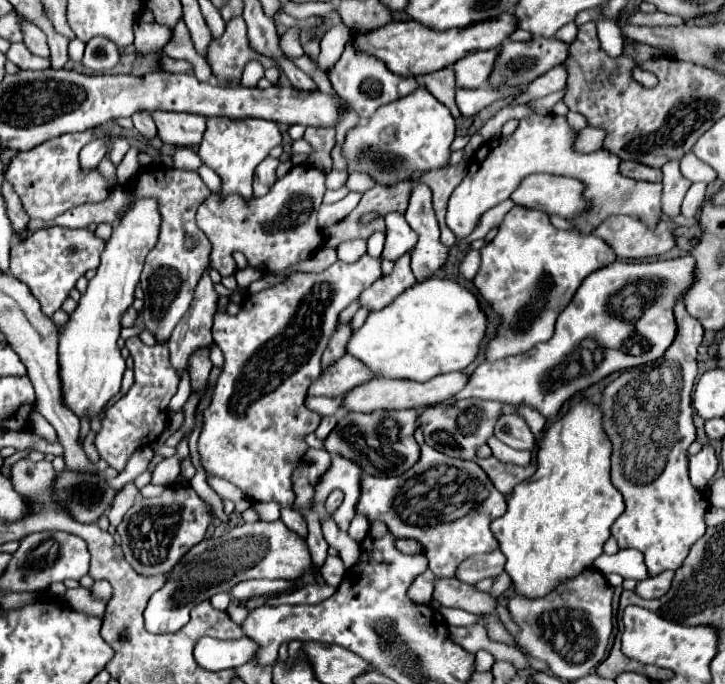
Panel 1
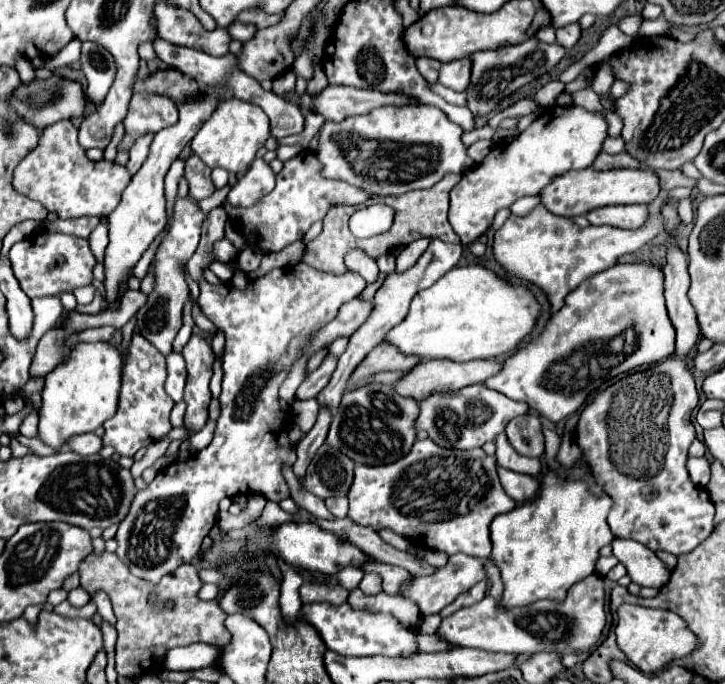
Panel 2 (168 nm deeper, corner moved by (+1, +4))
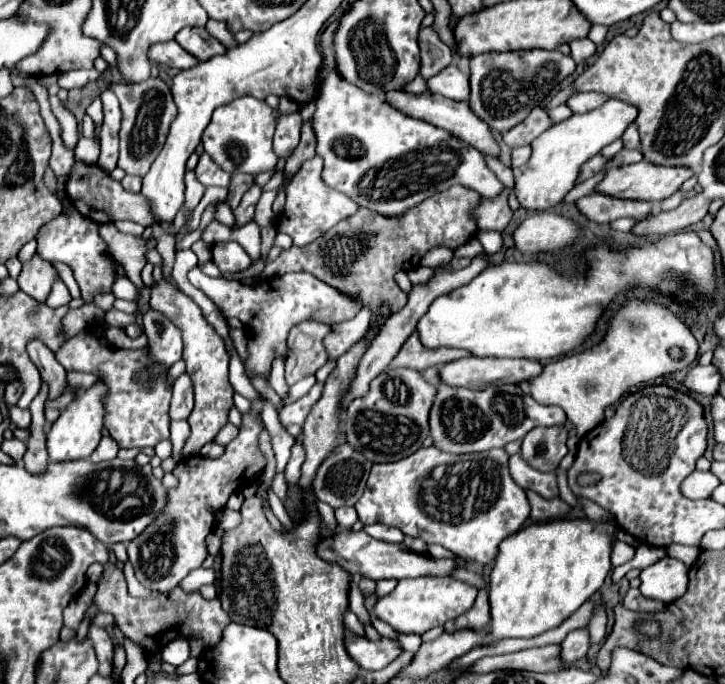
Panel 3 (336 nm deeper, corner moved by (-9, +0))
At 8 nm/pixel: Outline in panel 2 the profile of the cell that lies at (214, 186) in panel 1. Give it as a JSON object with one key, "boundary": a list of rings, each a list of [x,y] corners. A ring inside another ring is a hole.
{"boundary":[[[223,168],[212,170],[211,179],[216,189],[221,189],[228,184],[229,172]]]}

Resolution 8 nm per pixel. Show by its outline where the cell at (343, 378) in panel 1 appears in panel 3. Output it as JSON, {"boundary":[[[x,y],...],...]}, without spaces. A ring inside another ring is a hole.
{"boundary":[[[417,331],[405,341],[405,345],[401,347],[401,351],[397,353],[397,357],[391,361],[389,367],[409,367],[415,371],[425,371],[427,367],[435,367],[435,365],[443,365],[449,361],[455,361],[459,357],[467,357],[471,355],[469,351],[459,351],[459,349],[449,349],[449,347],[439,347],[439,349],[427,349],[423,347],[423,343],[419,343],[419,335]]]}

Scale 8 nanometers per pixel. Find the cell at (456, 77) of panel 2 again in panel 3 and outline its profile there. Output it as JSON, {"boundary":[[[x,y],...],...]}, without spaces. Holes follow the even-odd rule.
{"boundary":[[[447,65],[439,75],[427,79],[427,91],[439,93],[447,99],[465,101],[469,97],[469,75],[457,65]]]}

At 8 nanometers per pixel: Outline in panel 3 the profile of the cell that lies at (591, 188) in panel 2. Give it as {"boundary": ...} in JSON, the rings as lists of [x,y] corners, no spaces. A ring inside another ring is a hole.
{"boundary":[[[643,159],[641,163],[633,163],[633,165],[611,167],[607,177],[597,185],[595,191],[603,191],[607,195],[621,197],[621,199],[643,199],[643,201],[655,203],[655,201],[671,197],[675,191],[679,191],[683,181],[687,181],[693,175],[695,175],[695,169],[691,167],[663,167],[663,165],[653,165]]]}

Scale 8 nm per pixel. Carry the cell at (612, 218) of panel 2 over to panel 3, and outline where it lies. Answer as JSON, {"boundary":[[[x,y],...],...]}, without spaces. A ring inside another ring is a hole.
{"boundary":[[[589,193],[575,201],[577,209],[595,223],[611,223],[619,217],[635,217],[643,219],[651,211],[649,201],[631,201],[631,199],[615,199],[603,193]]]}

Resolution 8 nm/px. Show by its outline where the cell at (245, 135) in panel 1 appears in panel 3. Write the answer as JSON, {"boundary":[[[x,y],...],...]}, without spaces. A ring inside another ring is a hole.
{"boundary":[[[239,97],[227,105],[215,109],[211,123],[203,133],[203,147],[211,159],[227,173],[263,173],[271,171],[277,165],[277,155],[273,151],[273,131],[275,131],[275,113],[273,109],[255,97]]]}

